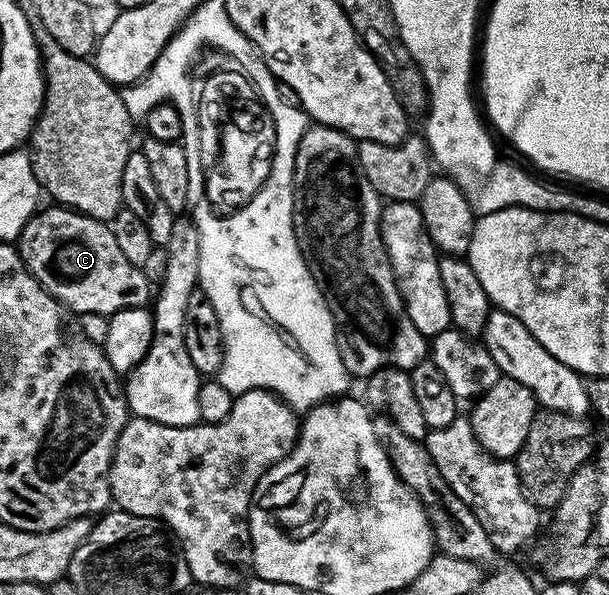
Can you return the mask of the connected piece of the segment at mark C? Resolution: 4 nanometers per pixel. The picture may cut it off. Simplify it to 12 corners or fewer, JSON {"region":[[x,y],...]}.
{"region":[[40,208],[21,256],[76,315],[142,309],[153,282],[108,222]]}

